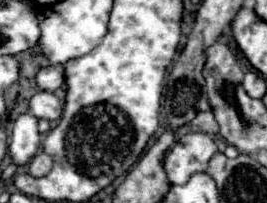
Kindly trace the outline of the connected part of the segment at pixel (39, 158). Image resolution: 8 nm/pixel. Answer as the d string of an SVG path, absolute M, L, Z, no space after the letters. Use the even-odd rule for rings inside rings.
M37 154L33 160L31 160L31 164L29 164L29 174L31 176L45 176L45 174L49 174L49 170L53 168L53 160L51 160L51 156L49 154Z

